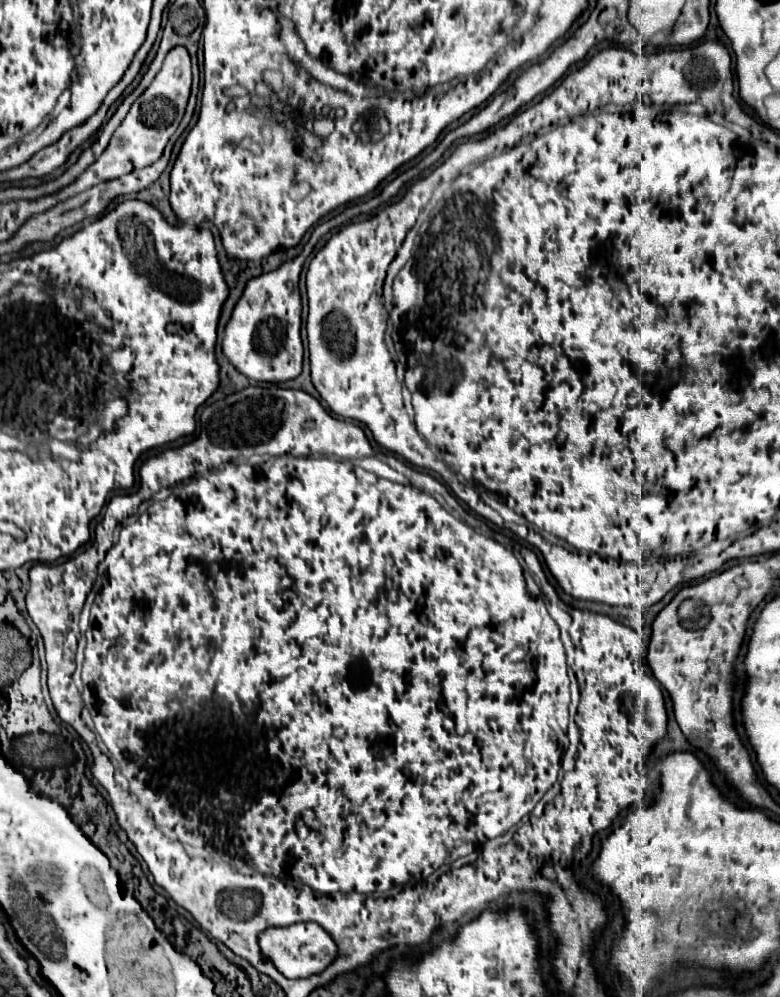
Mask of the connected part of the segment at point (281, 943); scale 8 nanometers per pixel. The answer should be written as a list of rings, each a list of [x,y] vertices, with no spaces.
[[[299,922],[293,926],[267,928],[259,934],[259,948],[265,958],[269,958],[285,978],[307,978],[321,972],[337,956],[337,946],[333,938],[315,922]]]

